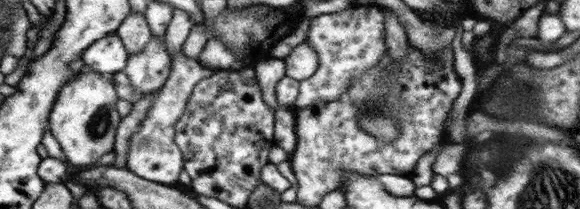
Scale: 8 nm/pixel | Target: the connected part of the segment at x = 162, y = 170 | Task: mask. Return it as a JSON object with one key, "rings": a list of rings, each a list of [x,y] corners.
{"rings":[[[181,51],[178,52],[171,62],[171,74],[160,89],[156,102],[148,110],[140,128],[130,138],[126,168],[140,178],[163,185],[178,182],[178,174],[182,172],[182,166],[186,166],[186,159],[182,158],[179,146],[174,144],[174,122],[179,122],[180,116],[186,112],[188,97],[194,92],[195,86],[214,75],[214,72],[216,70],[208,70],[200,62],[187,58]]]}

